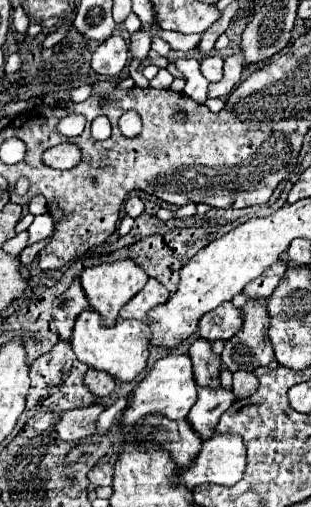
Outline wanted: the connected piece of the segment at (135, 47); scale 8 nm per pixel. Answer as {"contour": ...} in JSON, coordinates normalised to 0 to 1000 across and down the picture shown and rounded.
{"contour":[[[447,59],[447,63],[421,67],[421,91],[415,95],[421,95],[421,103],[428,103],[434,114],[466,118],[473,103],[486,99],[486,71],[479,71],[479,63]]]}

